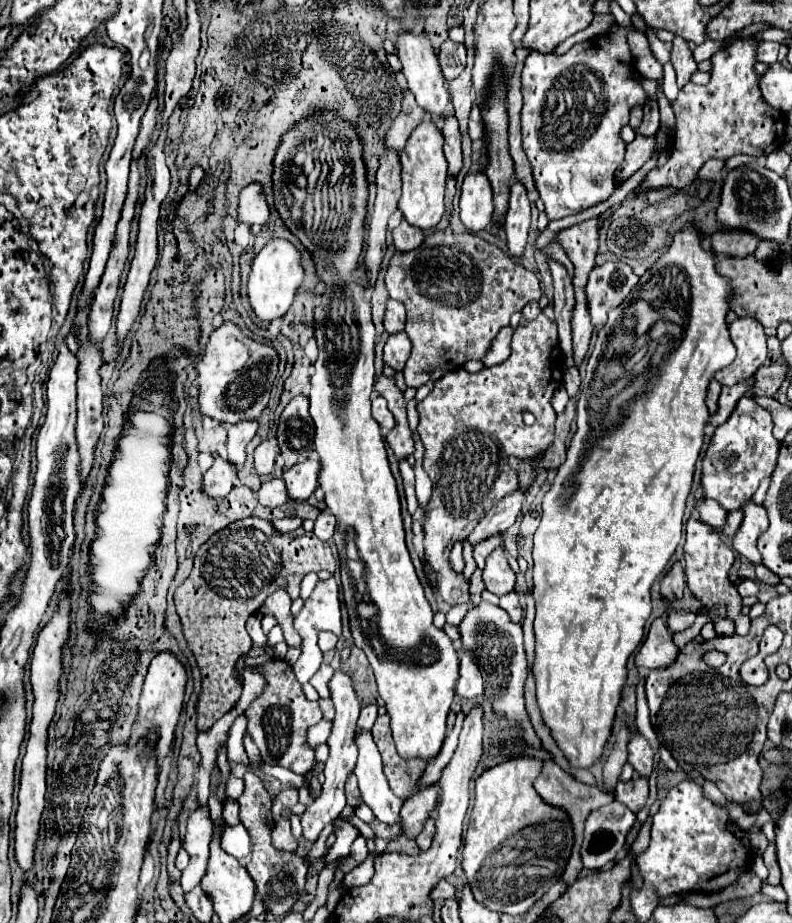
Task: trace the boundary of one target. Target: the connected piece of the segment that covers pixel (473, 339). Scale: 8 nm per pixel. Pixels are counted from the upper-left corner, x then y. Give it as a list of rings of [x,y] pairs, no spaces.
[[[436,230],[428,234],[428,244],[400,256],[394,254],[386,274],[386,288],[390,298],[398,300],[406,308],[406,334],[412,342],[412,352],[404,368],[406,386],[420,388],[428,380],[438,380],[446,372],[458,370],[466,360],[482,358],[490,342],[496,338],[502,326],[510,324],[510,316],[520,312],[530,300],[540,300],[542,288],[534,272],[526,270],[518,262],[514,264],[500,248],[488,244],[474,234],[450,234]]]

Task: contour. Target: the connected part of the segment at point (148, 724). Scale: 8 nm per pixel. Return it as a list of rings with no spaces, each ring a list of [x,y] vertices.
[[[158,652],[150,666],[148,674],[144,680],[144,690],[140,696],[140,712],[138,712],[138,724],[136,724],[136,736],[148,736],[154,726],[160,728],[160,738],[156,744],[156,756],[158,756],[158,766],[162,766],[162,760],[170,752],[170,742],[174,738],[174,728],[178,722],[178,716],[182,712],[182,702],[184,702],[184,690],[186,690],[188,674],[182,662],[172,654],[172,652]]]

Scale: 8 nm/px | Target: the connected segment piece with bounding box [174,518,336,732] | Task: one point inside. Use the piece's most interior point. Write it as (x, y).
(234, 572)

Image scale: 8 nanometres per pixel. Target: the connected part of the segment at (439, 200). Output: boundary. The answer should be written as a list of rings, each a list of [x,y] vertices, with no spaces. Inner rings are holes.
[[[424,120],[408,138],[404,152],[400,154],[402,162],[402,198],[398,208],[402,210],[408,224],[428,232],[438,226],[444,216],[444,190],[446,190],[446,158],[442,152],[442,132],[430,122]]]

